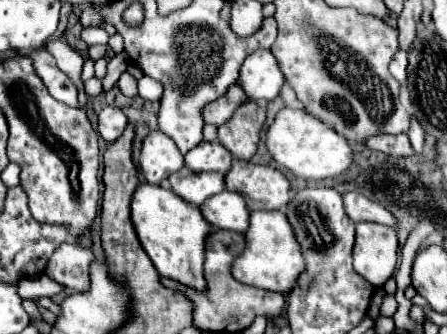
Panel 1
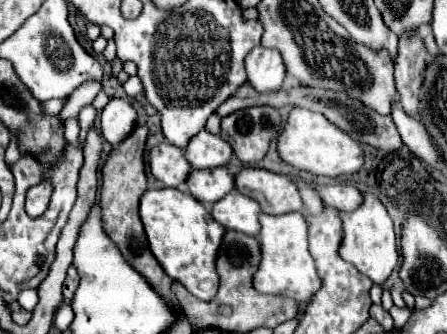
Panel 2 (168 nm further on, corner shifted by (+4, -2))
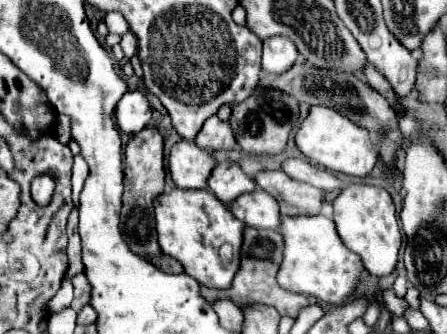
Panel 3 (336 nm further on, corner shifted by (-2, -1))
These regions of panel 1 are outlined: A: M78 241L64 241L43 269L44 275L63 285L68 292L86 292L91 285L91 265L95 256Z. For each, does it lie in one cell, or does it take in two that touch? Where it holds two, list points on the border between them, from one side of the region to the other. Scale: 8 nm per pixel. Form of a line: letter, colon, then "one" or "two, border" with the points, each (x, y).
A: one

